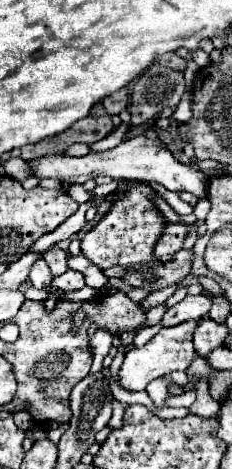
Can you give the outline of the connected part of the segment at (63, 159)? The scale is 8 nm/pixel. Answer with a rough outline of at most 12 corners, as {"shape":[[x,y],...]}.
{"shape":[[145,135],[85,157],[29,161],[37,179],[157,181],[205,197],[201,171]]}

